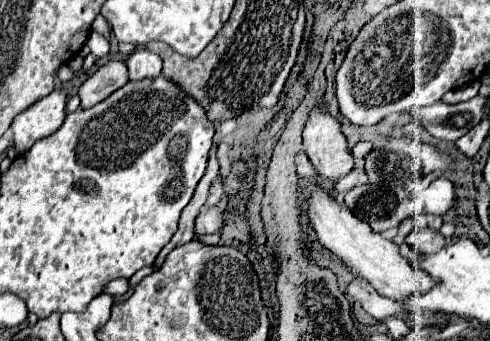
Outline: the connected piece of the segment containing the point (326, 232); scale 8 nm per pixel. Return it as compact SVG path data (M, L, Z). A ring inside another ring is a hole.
M315 187L315 191L309 197L307 215L317 231L319 241L323 247L327 247L331 253L335 253L341 261L345 261L349 267L353 267L379 295L389 297L393 301L407 299L409 295L419 295L429 291L437 279L429 279L425 271L415 269L409 263L409 257L401 255L401 247L383 237L381 233L373 233L371 227L365 221L359 221L345 205L337 203L329 193Z

